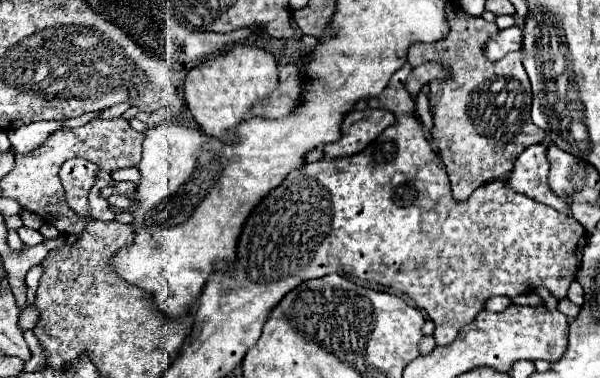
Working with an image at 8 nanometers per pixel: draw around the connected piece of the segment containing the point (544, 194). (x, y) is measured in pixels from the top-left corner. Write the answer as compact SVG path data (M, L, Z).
M539 143L527 147L519 159L515 161L513 171L507 177L507 185L519 193L529 195L535 201L541 201L561 213L571 213L569 203L565 199L557 199L547 185L549 161L547 161L547 145Z

